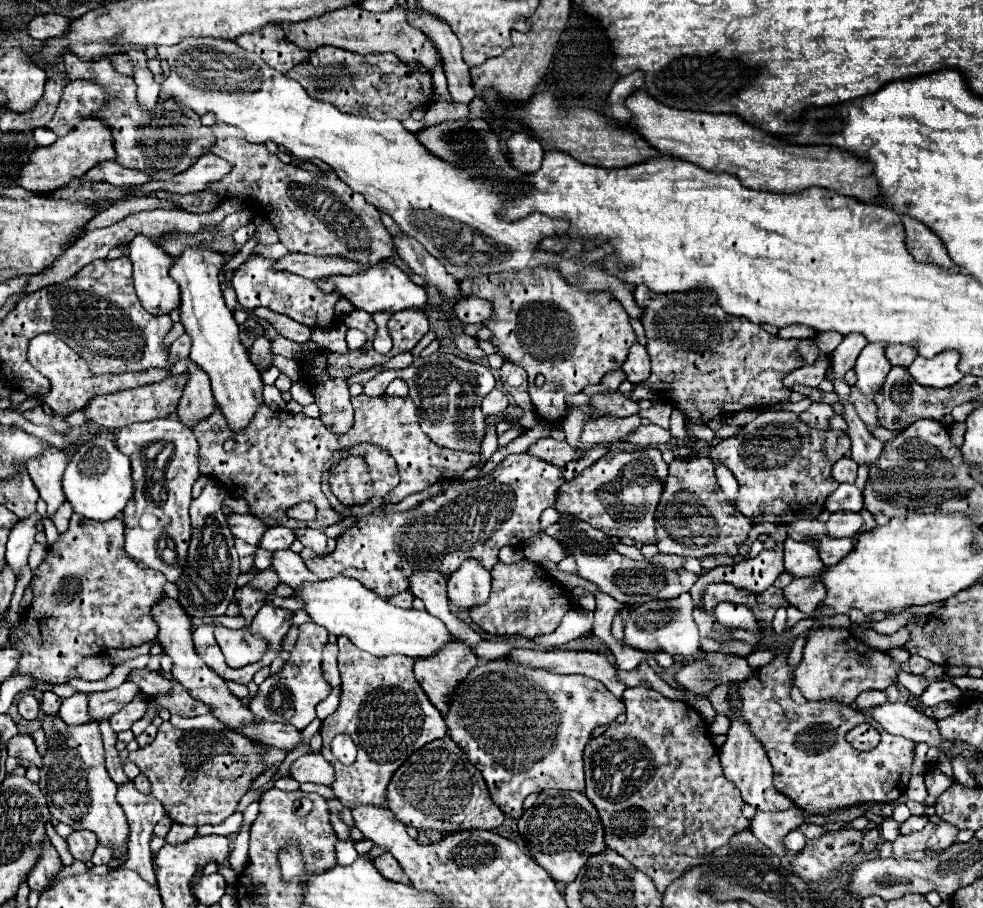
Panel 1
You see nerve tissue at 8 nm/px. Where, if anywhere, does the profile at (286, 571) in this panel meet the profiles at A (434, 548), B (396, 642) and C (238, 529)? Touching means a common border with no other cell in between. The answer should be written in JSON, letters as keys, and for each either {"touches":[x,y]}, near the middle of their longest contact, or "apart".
{"A":{"touches":[312,571]},"B":{"touches":[307,583]},"C":"apart"}

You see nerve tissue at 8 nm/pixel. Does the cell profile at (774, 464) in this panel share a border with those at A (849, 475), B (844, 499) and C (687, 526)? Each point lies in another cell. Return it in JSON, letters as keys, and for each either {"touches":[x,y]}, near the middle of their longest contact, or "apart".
{"A":{"touches":[832,468]},"B":{"touches":[830,495]},"C":{"touches":[742,514]}}

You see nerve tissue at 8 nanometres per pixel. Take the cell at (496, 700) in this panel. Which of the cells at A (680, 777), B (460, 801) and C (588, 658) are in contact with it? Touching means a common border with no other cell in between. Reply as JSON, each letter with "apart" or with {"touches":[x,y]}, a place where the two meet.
{"A":{"touches":[583,765]},"B":{"touches":[478,771]},"C":{"touches":[567,674]}}

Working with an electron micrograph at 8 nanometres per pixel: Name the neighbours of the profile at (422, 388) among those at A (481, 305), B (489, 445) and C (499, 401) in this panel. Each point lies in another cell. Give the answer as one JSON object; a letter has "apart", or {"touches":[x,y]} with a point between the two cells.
{"A":"apart","B":{"touches":[482,440]},"C":{"touches":[482,400]}}

